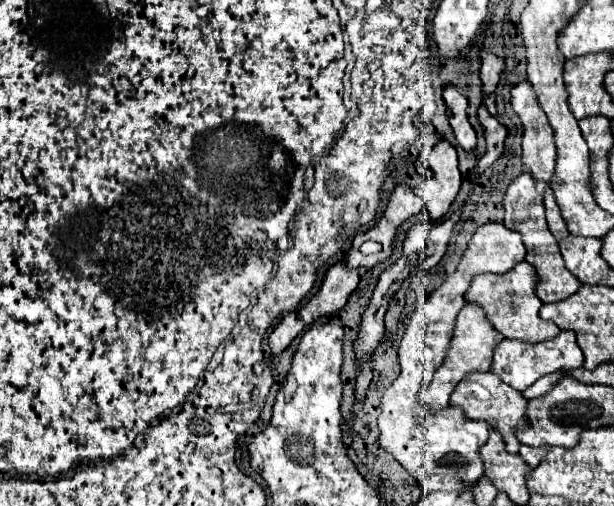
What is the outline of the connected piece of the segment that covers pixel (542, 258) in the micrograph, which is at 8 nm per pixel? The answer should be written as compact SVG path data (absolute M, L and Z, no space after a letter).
M524 172L516 180L512 180L512 184L504 194L504 210L506 210L504 212L506 228L514 228L516 232L522 234L522 240L526 246L526 262L530 262L540 274L540 284L536 288L538 298L542 302L558 302L572 296L578 290L580 282L564 266L558 240L554 238L554 234L548 230L548 224L546 224L542 194L536 192L536 180L530 176L530 172Z

